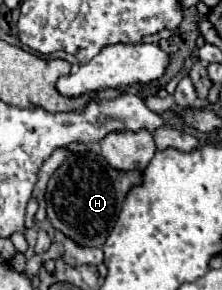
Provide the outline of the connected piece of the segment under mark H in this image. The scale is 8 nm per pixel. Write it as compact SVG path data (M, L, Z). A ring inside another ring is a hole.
M89 148L87 152L71 152L67 160L55 170L47 186L47 216L51 224L73 238L81 246L103 246L107 234L115 226L119 210L123 206L123 198L131 186L141 182L139 170L115 170L97 148Z

